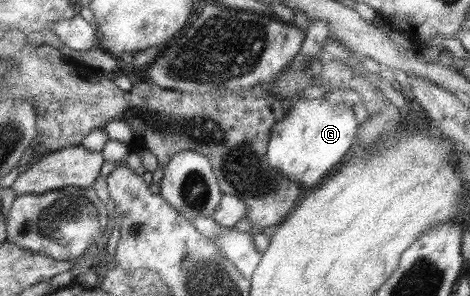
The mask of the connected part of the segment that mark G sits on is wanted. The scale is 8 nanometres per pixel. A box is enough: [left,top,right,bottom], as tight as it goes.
[266,98,358,188]

